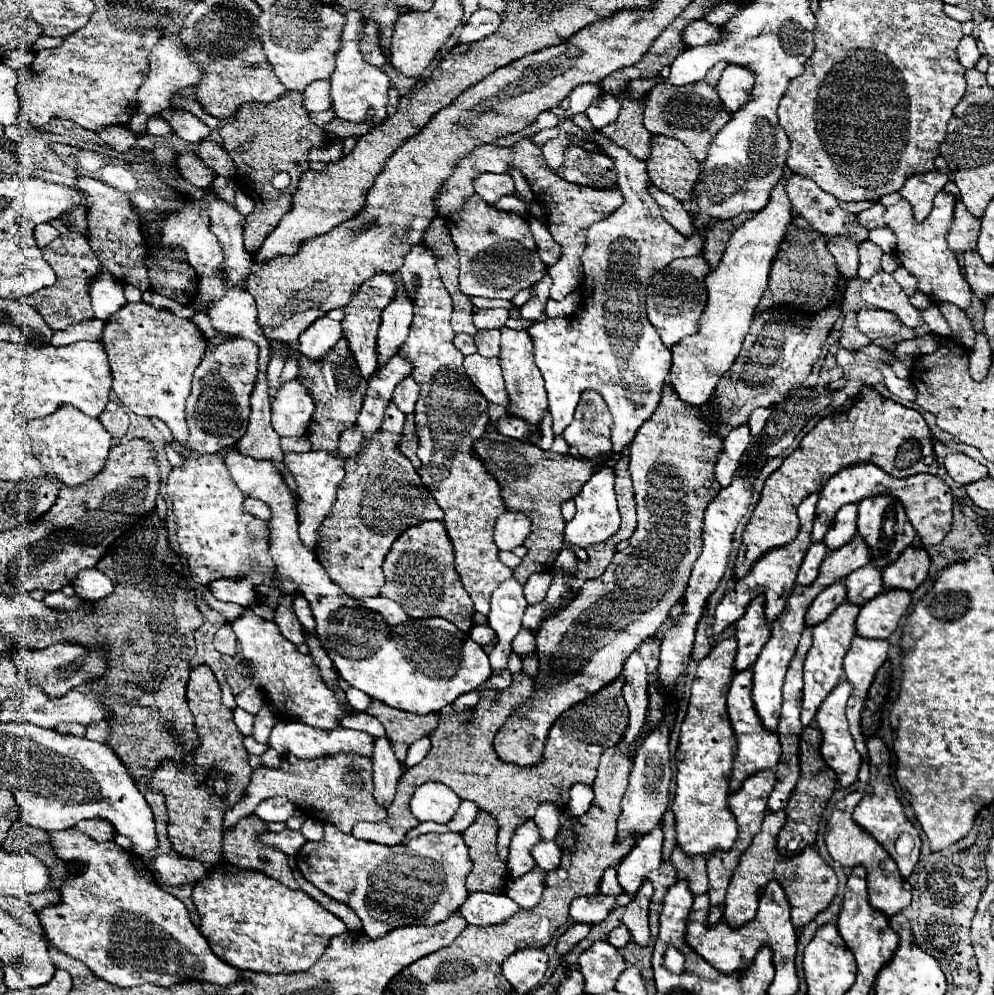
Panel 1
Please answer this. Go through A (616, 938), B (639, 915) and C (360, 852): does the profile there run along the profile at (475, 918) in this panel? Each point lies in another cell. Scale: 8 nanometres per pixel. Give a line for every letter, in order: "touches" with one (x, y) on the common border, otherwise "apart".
A: apart
B: apart
C: touches (463, 903)

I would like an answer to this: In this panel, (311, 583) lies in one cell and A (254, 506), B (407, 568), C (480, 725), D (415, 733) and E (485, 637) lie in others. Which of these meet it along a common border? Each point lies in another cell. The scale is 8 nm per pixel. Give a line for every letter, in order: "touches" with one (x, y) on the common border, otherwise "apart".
A: touches (264, 503)
B: touches (423, 617)
C: touches (443, 707)
D: touches (402, 709)
E: touches (474, 640)

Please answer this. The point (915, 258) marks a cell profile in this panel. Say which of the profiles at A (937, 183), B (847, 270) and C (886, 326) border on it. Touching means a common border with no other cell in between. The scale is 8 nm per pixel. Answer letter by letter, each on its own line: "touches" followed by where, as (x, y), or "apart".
A: touches (911, 208)
B: apart
C: apart

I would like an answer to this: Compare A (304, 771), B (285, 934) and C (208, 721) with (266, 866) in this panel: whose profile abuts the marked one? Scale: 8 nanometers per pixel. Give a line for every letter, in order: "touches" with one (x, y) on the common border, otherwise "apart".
A: touches (238, 821)
B: touches (262, 873)
C: touches (221, 843)

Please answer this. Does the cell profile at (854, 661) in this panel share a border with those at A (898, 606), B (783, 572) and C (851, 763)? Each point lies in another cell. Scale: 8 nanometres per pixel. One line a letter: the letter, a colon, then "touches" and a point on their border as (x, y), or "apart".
A: touches (871, 638)
B: apart
C: touches (845, 713)

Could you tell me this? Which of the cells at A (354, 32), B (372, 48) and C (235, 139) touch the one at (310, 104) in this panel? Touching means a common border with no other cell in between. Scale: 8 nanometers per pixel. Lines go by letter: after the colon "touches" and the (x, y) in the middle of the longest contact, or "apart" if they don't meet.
A: touches (329, 93)
B: apart
C: touches (303, 105)

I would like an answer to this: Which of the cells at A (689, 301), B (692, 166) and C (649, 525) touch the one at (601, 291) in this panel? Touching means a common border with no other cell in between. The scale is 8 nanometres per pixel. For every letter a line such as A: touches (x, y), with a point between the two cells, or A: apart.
A: touches (645, 294)
B: touches (647, 173)
C: touches (648, 418)

